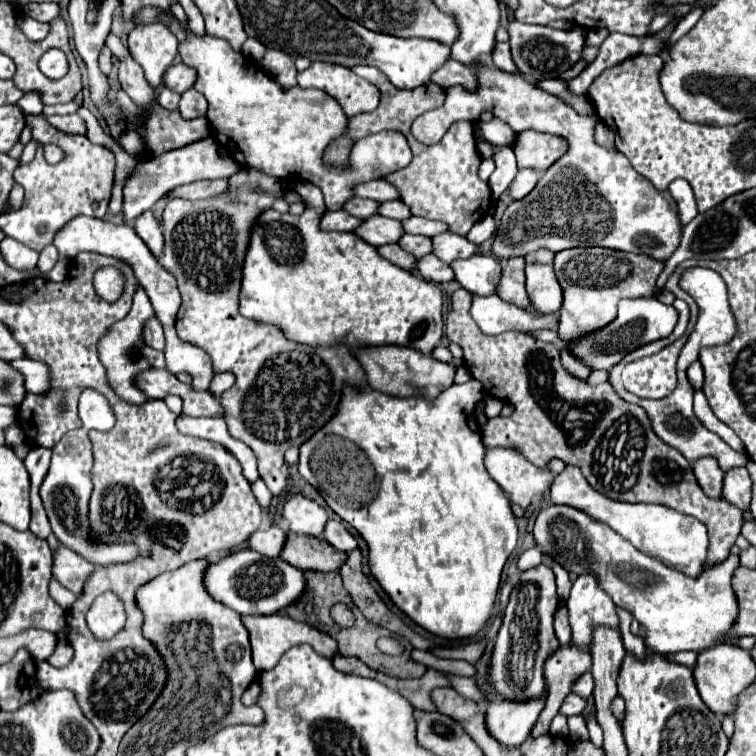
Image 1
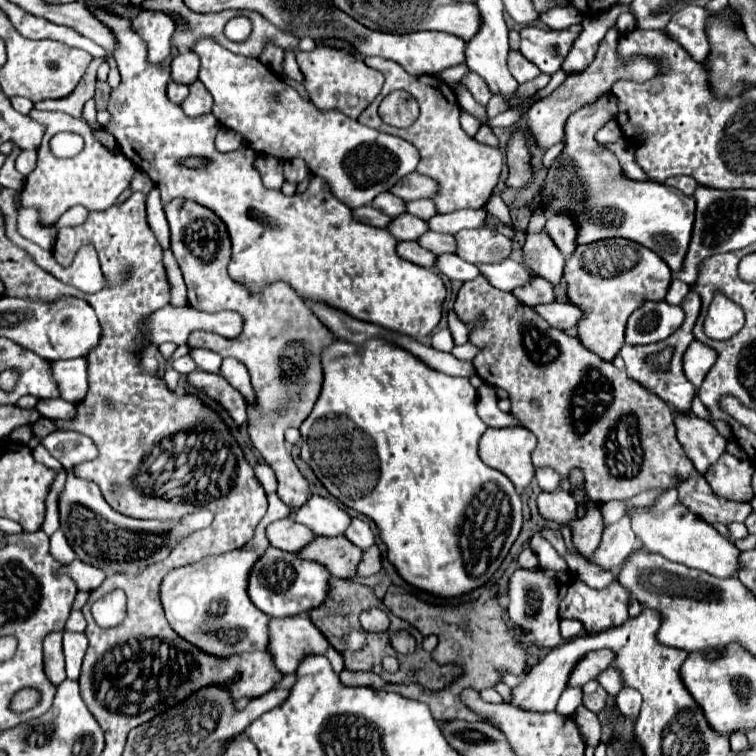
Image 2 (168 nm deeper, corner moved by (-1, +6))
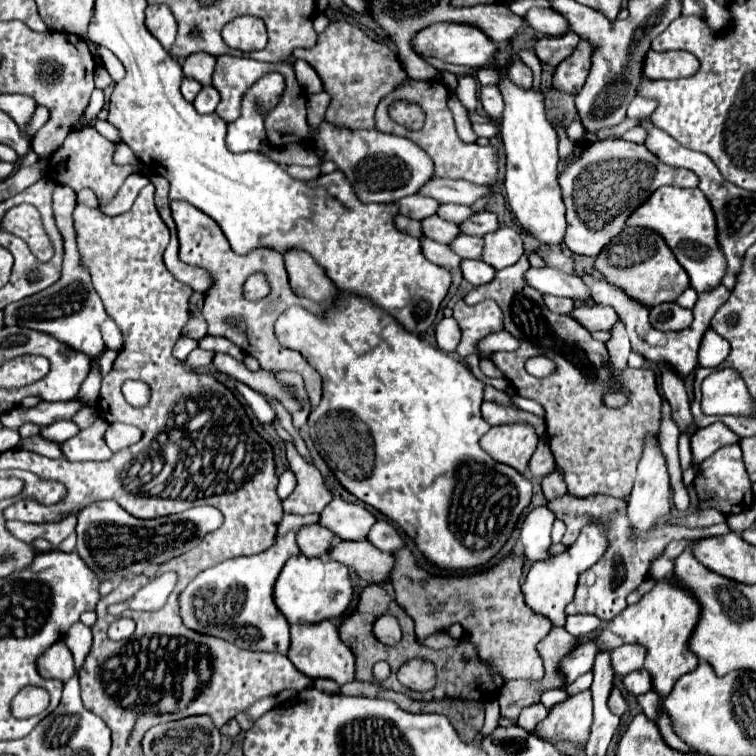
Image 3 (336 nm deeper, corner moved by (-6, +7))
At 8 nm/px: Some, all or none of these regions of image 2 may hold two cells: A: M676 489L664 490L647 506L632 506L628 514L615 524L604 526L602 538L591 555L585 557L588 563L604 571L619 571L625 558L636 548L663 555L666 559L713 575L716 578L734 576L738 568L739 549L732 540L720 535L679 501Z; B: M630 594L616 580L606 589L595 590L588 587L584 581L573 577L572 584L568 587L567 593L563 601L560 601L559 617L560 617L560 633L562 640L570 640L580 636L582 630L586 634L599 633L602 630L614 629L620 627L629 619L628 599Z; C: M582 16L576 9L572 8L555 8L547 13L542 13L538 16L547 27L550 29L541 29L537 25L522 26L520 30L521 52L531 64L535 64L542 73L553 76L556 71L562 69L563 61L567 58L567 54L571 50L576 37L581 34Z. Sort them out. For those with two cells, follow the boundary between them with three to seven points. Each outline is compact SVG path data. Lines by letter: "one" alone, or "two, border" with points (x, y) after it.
A: two, border (627, 515), (631, 528), (641, 546)
B: two, border (560, 618), (575, 618), (584, 629)
C: two, border (581, 24), (576, 23), (571, 24), (567, 28), (550, 29)

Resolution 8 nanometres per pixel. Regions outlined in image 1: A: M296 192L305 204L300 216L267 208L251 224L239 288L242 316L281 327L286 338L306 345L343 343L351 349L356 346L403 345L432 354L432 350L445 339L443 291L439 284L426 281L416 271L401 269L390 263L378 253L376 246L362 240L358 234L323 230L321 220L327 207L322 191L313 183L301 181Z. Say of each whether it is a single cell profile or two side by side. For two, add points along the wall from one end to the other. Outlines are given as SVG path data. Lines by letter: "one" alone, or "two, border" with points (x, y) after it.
A: one

